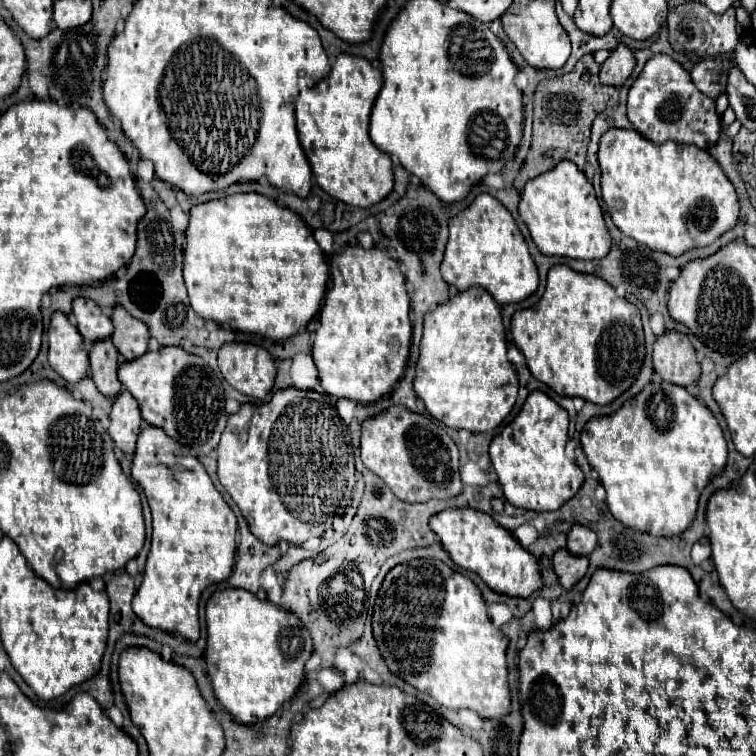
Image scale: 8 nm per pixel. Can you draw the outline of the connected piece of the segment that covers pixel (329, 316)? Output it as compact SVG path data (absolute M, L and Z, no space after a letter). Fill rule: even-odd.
M350 246L344 254L336 254L330 260L332 286L326 294L324 308L320 312L320 328L314 334L312 358L318 368L318 378L326 394L336 398L356 400L360 404L378 402L382 396L390 394L396 382L404 376L404 368L410 356L412 342L412 322L408 318L408 294L406 280L400 266L380 248L364 250L362 246Z

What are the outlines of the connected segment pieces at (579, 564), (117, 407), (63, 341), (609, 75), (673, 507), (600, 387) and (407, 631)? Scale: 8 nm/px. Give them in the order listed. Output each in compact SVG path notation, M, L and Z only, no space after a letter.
M566 548L558 550L554 554L554 572L564 586L564 590L570 590L588 570L588 558L586 556L570 556Z
M122 392L112 406L108 432L124 454L134 454L140 426L142 426L142 416L138 402L134 400L134 396L130 396L130 392Z
M54 312L48 330L48 362L66 380L80 382L88 374L88 350L78 328L62 312Z
M618 46L610 58L602 64L602 70L600 70L600 80L602 84L610 84L610 86L622 86L632 70L636 66L636 60L634 60L634 54L630 48L626 46Z
M650 382L634 400L626 402L616 414L592 418L582 432L582 448L590 466L598 472L600 484L606 488L606 502L616 520L650 532L652 536L682 534L696 516L702 490L726 468L728 448L722 428L714 414L686 388L666 382Z
M568 266L550 268L544 298L536 306L528 310L518 310L514 314L512 338L524 354L530 372L548 388L552 388L558 396L578 396L600 406L610 404L634 384L646 356L638 308L626 298L618 298L614 288L606 284L606 280L590 274L578 274Z
M420 558L392 568L376 598L372 630L388 668L416 690L430 694L438 704L450 710L468 708L480 718L502 718L510 712L506 662L508 636L492 624L488 606L482 600L476 584L460 572L454 572L444 562L436 558Z

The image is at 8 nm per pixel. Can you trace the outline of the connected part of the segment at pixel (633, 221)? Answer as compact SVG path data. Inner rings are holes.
M610 128L598 150L598 162L602 170L602 198L608 204L608 212L622 234L648 246L650 250L680 256L686 250L710 246L724 232L732 230L738 222L738 196L732 182L726 178L720 164L706 152L686 144L650 144L636 130Z

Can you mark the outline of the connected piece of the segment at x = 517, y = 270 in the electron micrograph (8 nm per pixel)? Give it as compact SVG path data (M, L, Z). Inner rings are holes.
M476 196L466 210L450 220L448 228L450 238L440 270L450 286L456 286L460 292L482 286L498 304L522 302L538 290L538 270L528 252L528 244L512 214L494 196Z

